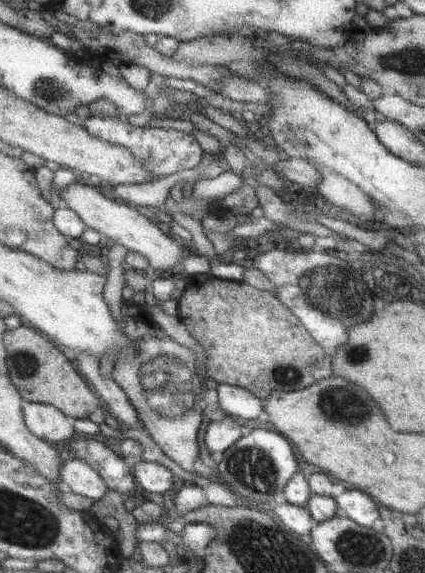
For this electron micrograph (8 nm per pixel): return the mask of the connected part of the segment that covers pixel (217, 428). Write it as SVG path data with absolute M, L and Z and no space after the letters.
M226 417L226 419L216 421L216 423L212 423L212 425L208 427L206 442L211 451L220 458L222 457L222 453L228 451L245 436L246 435L242 433L242 425L240 425L236 419Z

